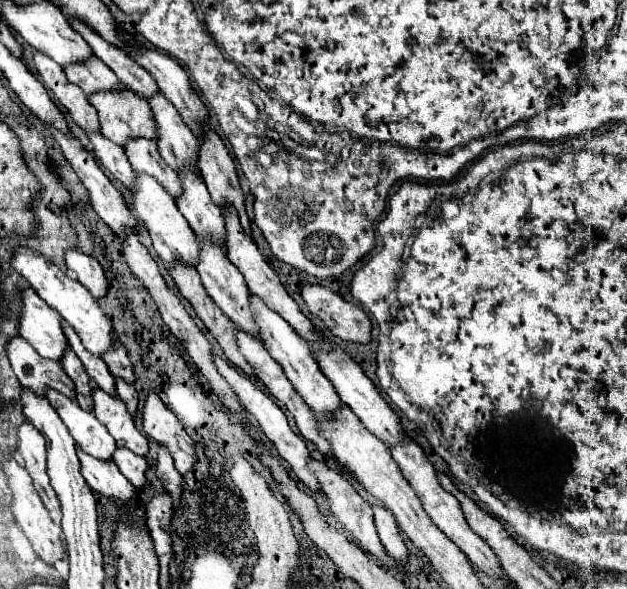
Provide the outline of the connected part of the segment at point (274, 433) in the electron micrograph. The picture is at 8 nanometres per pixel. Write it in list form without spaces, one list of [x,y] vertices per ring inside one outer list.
[[[213,354],[213,362],[215,362],[219,374],[227,380],[227,384],[229,384],[229,386],[233,388],[233,392],[237,394],[239,402],[243,404],[243,408],[245,408],[249,414],[255,416],[255,420],[259,422],[263,434],[273,442],[273,446],[277,448],[279,456],[281,456],[281,458],[291,466],[291,470],[295,472],[295,476],[297,476],[305,486],[309,486],[311,490],[317,490],[317,482],[315,482],[315,478],[311,478],[311,472],[307,470],[307,458],[309,458],[311,454],[309,454],[305,442],[303,442],[297,434],[293,434],[293,430],[289,428],[287,418],[285,418],[285,414],[281,412],[281,408],[277,406],[277,402],[275,402],[273,398],[269,398],[269,396],[267,396],[267,394],[265,394],[257,384],[253,384],[245,374],[239,374],[233,366],[229,366],[229,364],[227,364],[223,358],[219,358],[217,354]]]

